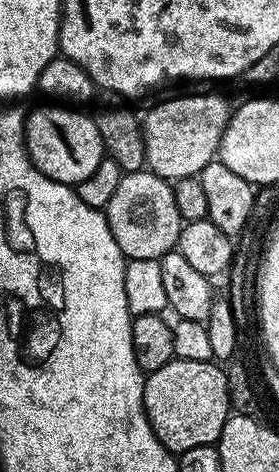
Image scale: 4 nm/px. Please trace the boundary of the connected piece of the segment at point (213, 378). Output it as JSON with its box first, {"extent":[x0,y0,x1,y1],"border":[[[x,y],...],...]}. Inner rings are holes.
{"extent":[143,359,233,453],"border":[[[170,359],[144,378],[143,404],[153,433],[173,453],[218,444],[225,421],[233,414],[227,372],[215,361]]]}

